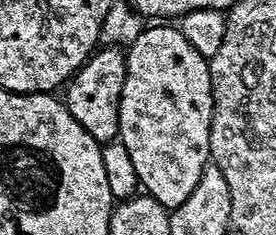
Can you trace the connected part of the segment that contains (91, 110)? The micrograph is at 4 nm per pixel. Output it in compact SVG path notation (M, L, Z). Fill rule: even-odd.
M116 46L98 48L90 54L81 69L69 79L63 90L65 107L102 144L114 141L119 135L119 104L125 79L124 49ZM65 93L65 94L64 94Z

